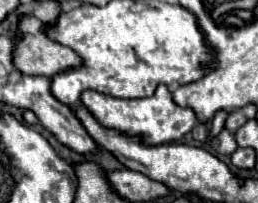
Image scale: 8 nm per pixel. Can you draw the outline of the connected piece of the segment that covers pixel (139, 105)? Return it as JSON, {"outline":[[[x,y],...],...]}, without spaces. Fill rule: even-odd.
{"outline":[[[159,86],[151,98],[137,98],[137,100],[123,100],[95,90],[85,90],[81,94],[81,102],[105,128],[115,128],[125,134],[141,134],[147,144],[179,142],[187,132],[191,132],[191,128],[197,122],[195,112],[191,108],[175,106],[171,98],[171,90],[167,86]]]}

